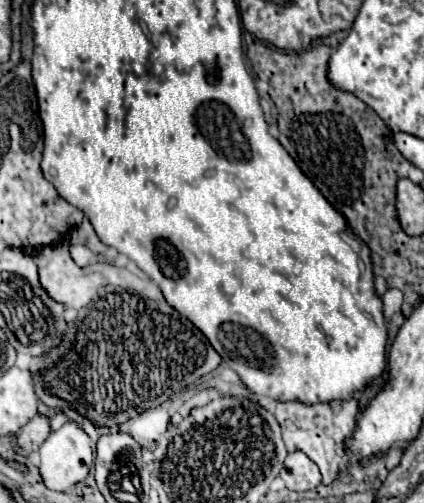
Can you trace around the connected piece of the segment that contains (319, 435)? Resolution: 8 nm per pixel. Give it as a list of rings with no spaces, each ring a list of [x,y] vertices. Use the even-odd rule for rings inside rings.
[[[350,398],[350,400],[344,400],[342,406],[344,410],[338,414],[334,414],[328,404],[304,406],[300,402],[278,402],[276,406],[276,418],[282,428],[282,436],[284,436],[284,444],[288,452],[302,450],[304,454],[308,454],[318,464],[322,472],[322,484],[326,486],[332,484],[348,468],[352,460],[352,452],[346,446],[346,438],[352,436],[358,402],[356,398]],[[342,416],[344,416],[344,422],[342,422]],[[342,460],[344,460],[344,466],[340,466]]]

